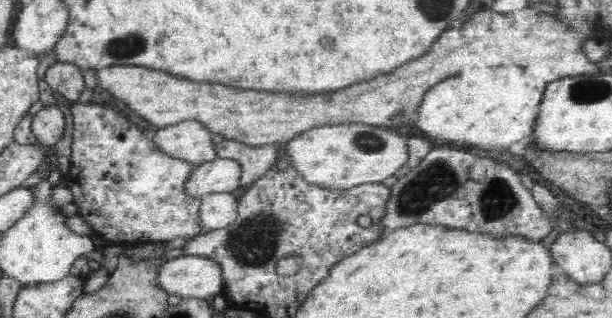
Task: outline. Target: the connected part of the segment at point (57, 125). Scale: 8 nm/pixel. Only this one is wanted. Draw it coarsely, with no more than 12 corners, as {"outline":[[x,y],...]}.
{"outline":[[48,105],[32,118],[39,142],[54,146],[66,130],[60,105]]}

